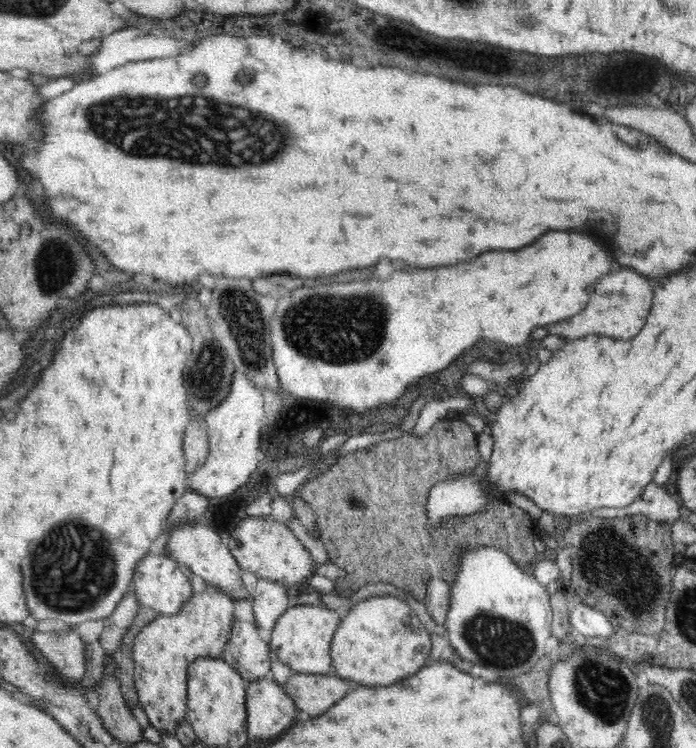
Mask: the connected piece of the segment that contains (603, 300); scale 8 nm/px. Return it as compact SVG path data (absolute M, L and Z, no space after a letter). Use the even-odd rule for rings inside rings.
M622 268L618 272L612 272L604 278L599 278L591 285L589 294L588 304L578 314L548 325L546 327L548 334L556 335L565 342L588 335L608 336L616 340L626 340L626 338L632 338L632 336L638 334L638 330L644 326L646 316L648 316L650 306L652 306L650 280L642 274L632 272L630 268Z

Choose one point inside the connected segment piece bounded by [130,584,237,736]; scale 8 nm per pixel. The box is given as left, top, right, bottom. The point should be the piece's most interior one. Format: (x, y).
(163, 649)

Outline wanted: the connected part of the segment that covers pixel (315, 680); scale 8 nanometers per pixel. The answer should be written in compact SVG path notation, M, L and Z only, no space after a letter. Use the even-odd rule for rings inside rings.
M294 672L282 687L292 697L295 706L309 716L324 714L332 704L350 692L350 682L334 673L313 675Z

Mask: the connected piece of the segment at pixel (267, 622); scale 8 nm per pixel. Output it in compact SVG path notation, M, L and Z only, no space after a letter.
M258 579L252 592L252 606L257 626L273 630L280 615L288 608L287 586L281 582Z

